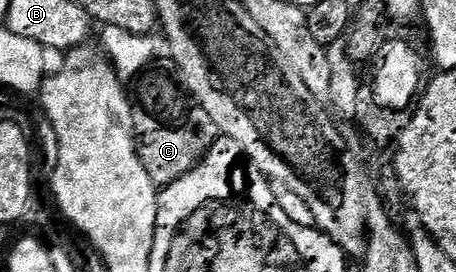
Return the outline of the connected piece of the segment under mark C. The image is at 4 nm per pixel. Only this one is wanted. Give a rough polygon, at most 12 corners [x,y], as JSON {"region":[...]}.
{"region":[[181,79],[133,81],[138,156],[155,186],[184,178],[220,136]]}

